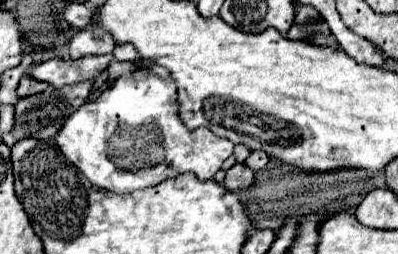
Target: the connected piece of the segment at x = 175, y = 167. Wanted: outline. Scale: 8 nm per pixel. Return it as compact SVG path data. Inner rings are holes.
M139 68L127 76L121 76L113 86L101 92L95 102L87 102L85 106L81 106L81 110L67 118L55 140L65 158L73 166L77 166L91 184L115 194L157 186L163 180L175 178L185 172L193 172L201 180L209 180L221 170L223 162L233 154L235 146L231 140L215 136L209 128L189 130L179 118L175 82L171 78L163 80L147 68Z

